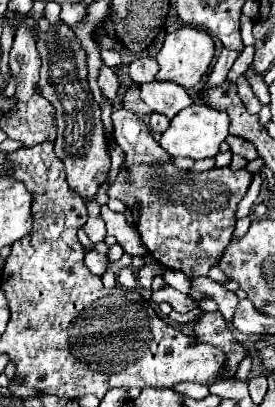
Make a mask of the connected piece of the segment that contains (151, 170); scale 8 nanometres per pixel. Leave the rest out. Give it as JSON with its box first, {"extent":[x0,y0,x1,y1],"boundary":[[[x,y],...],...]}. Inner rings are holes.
{"extent":[108,108,252,278],"boundary":[[[118,108],[112,112],[112,122],[114,140],[124,150],[126,158],[108,196],[122,200],[126,206],[130,206],[130,202],[142,206],[142,218],[136,228],[142,244],[156,262],[180,270],[188,278],[208,276],[210,266],[220,262],[222,252],[230,244],[236,224],[234,212],[252,184],[252,174],[246,168],[232,170],[230,166],[212,168],[208,172],[180,172],[170,166],[170,156],[160,148],[148,126],[134,112]],[[176,188],[182,188],[180,200],[174,198]]]}

